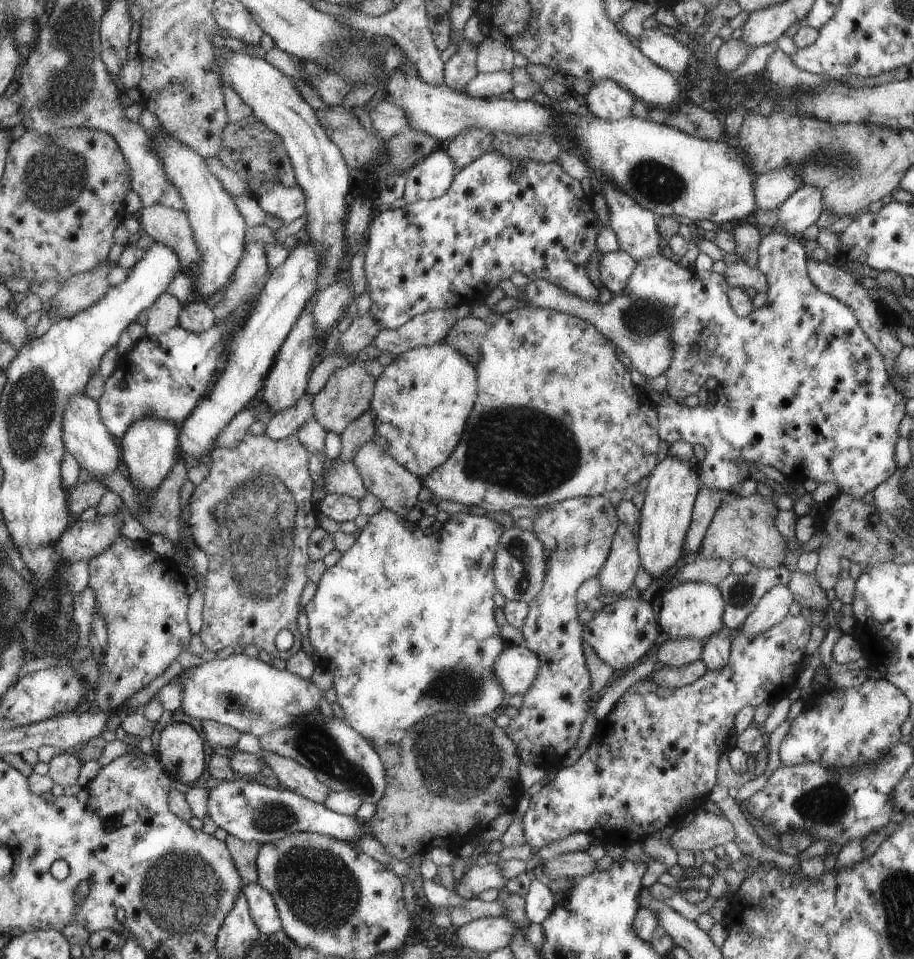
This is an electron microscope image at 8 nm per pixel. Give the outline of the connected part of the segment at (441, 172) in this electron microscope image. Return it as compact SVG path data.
M442 145L404 173L406 183L403 198L406 203L439 198L448 191L457 172L445 145Z

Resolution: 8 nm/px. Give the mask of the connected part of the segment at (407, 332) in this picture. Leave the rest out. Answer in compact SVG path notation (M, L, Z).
M463 303L444 310L430 310L406 322L399 329L384 329L371 345L382 353L400 354L420 346L430 346L446 338L448 330L462 318L470 317L472 305Z

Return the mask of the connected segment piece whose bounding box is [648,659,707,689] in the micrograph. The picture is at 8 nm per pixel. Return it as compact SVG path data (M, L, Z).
M700 659L692 662L692 664L688 664L688 666L682 666L682 668L665 665L664 668L653 671L648 676L648 680L652 680L658 686L676 689L695 682L706 672L706 666L704 666L704 662Z

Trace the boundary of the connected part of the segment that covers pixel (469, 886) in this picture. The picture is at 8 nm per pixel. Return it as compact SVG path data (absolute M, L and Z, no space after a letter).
M494 859L488 866L480 868L473 866L469 872L466 872L455 884L453 892L462 896L466 900L472 899L488 889L502 889L506 880L502 876L500 864Z

